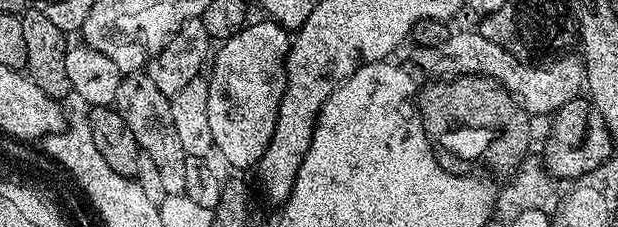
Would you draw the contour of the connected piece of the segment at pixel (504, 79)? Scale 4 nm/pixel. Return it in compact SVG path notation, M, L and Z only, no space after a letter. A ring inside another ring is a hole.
M477 29L455 30L448 37L448 41L444 41L444 45L424 47L415 52L415 61L422 66L424 74L430 75L426 77L489 79L491 83L496 83L510 92L511 97L534 117L538 117L538 115L553 116L554 112L559 111L568 101L579 98L584 87L584 64L581 58L562 59L566 57L558 57L553 61L543 62L541 65L525 63L512 57L512 53L508 53L508 49L500 49L500 45L488 41L488 37L481 35Z

